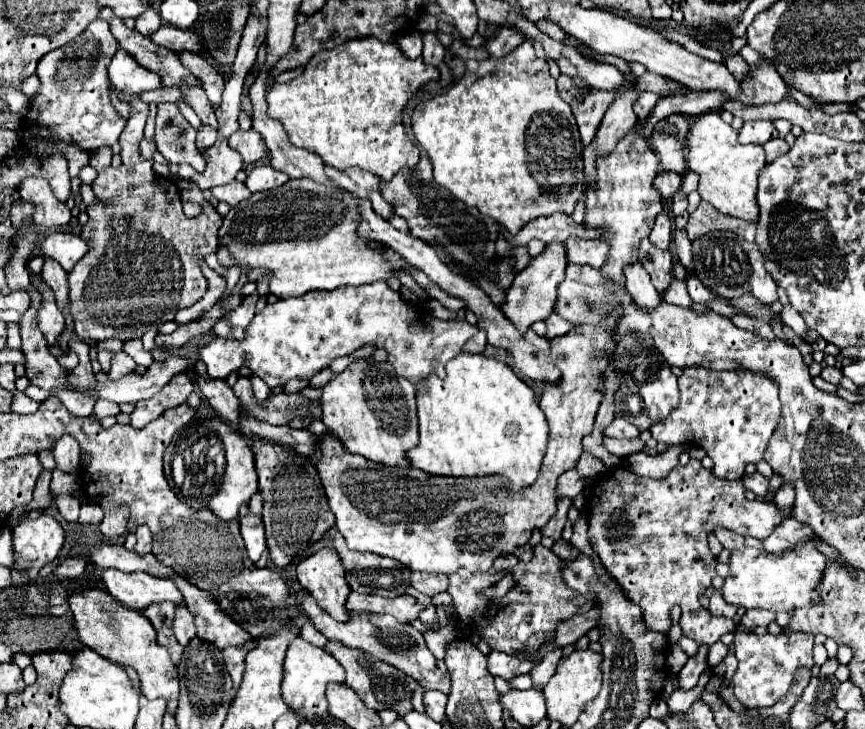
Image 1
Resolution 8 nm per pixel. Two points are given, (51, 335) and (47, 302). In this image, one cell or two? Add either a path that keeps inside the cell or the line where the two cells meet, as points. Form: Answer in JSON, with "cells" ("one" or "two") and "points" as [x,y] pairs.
{"cells":"one","points":[[50,319]]}

